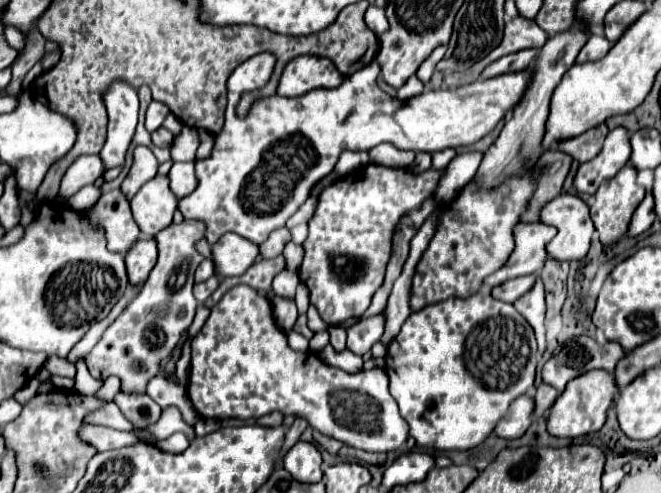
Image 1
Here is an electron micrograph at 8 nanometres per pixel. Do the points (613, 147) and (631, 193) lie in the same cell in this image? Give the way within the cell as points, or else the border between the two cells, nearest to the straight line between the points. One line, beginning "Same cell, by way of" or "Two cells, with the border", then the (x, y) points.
Two cells, with the border (593, 195), (598, 191), (600, 184), (604, 180), (609, 180), (616, 176), (629, 163)

